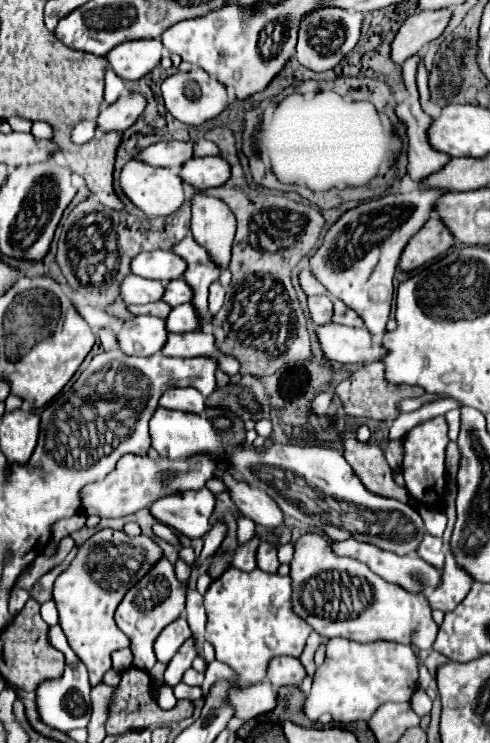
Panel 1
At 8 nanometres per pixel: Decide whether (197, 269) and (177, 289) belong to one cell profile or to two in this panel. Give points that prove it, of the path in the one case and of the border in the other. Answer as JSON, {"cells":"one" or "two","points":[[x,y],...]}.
{"cells":"two","points":[[184,277],[184,280],[186,280],[186,282],[193,288],[194,291],[194,299],[191,301],[191,303]]}

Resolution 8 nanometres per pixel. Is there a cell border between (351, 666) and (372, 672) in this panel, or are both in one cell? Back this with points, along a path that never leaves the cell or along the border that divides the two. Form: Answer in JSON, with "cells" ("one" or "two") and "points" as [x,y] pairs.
{"cells":"one","points":[[363,664]]}

